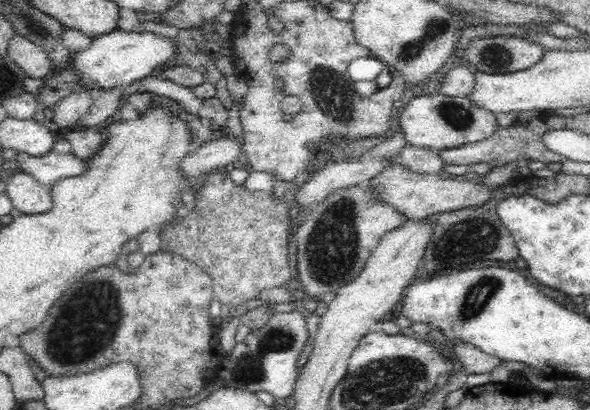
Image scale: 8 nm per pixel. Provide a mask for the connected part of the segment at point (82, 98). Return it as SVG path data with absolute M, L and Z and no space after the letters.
M79 91L59 100L51 109L53 116L49 124L56 128L75 128L77 122L88 112L94 93Z

